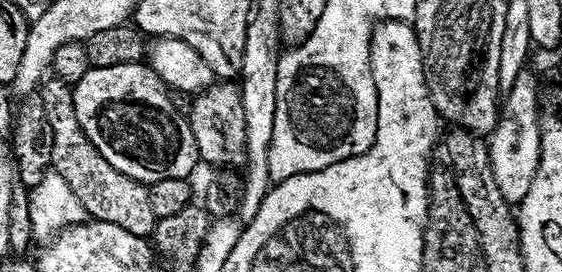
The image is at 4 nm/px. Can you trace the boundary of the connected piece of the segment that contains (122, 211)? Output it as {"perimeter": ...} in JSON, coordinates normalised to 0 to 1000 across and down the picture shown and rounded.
{"perimeter":[[[87,290],[71,316],[77,364],[77,408],[84,408],[84,452],[91,452],[91,496],[98,511],[91,537],[93,632],[112,643],[119,688],[133,702],[133,732],[151,768],[153,787],[167,813],[205,820],[205,835],[219,835],[219,849],[233,849],[233,864],[270,875],[272,842],[279,831],[281,801],[276,776],[269,776],[269,717],[265,680],[219,643],[155,511],[144,478],[133,423],[133,364],[130,335],[116,298]]]}

